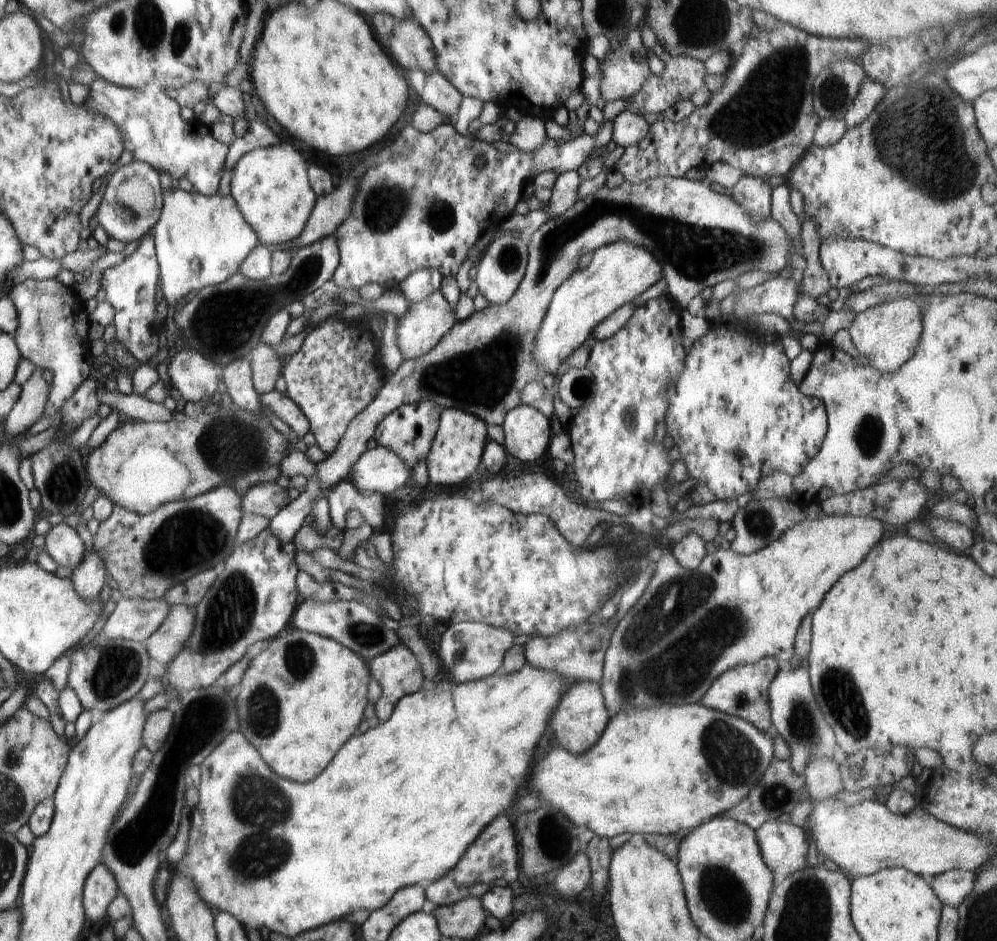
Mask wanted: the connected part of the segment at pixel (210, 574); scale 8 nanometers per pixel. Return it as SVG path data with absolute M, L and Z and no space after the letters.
M219 568L200 571L198 574L191 576L176 586L172 586L166 594L164 594L164 602L168 602L170 606L180 605L188 606L190 610L196 608L202 598L218 576Z

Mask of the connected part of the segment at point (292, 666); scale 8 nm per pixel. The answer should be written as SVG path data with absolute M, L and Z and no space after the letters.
M302 629L282 632L272 639L268 648L252 656L242 680L232 688L239 731L278 776L301 783L310 782L356 732L362 712L369 703L366 694L370 680L366 661L333 638Z

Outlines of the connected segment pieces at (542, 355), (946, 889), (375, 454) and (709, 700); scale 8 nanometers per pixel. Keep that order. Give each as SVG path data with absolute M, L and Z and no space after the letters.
M616 241L598 248L588 267L577 268L554 292L554 298L542 320L542 328L534 338L532 356L536 364L555 375L562 362L568 362L574 351L584 347L596 326L659 282L661 272L662 267L646 250L630 242Z
M951 870L936 875L929 883L943 905L957 909L974 888L975 880L975 872Z
M377 445L366 449L358 458L358 462L352 466L349 480L356 488L366 490L368 494L380 492L386 496L404 485L410 485L412 470L394 452Z
M769 656L761 658L756 664L740 664L732 670L726 670L724 674L720 674L714 680L714 684L710 686L710 690L704 694L704 698L700 703L705 708L712 708L712 710L742 718L742 720L750 722L752 726L756 726L762 732L771 731L773 725L768 692L769 686L778 671L777 660Z

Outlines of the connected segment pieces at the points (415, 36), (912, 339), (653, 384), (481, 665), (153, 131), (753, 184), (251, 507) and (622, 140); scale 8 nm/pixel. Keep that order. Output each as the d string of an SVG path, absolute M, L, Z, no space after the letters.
M414 18L401 20L389 37L392 56L407 73L413 70L420 70L422 74L437 72L430 36Z
M894 298L880 306L859 312L848 328L854 348L864 358L868 358L870 366L882 373L893 373L908 362L922 336L922 304L910 299Z
M669 296L648 300L635 308L626 325L612 338L594 342L587 350L587 367L593 374L595 392L591 403L583 406L570 420L569 437L575 456L572 465L579 491L591 506L605 500L625 500L639 507L648 502L654 486L659 485L666 492L674 486L668 482L668 472L672 466L662 442L666 436L664 426L668 410L666 388L682 374L688 358L688 352L680 344L682 335L678 325L683 310Z
M462 622L452 624L443 632L440 640L440 650L435 654L445 675L453 683L464 684L482 680L485 676L502 672L504 654L514 644L514 634L506 628L494 628L479 622Z
M97 76L89 87L84 104L116 124L126 151L132 153L136 161L145 162L158 172L169 172L178 180L186 178L196 192L204 196L217 193L229 145L216 142L209 125L201 124L196 118L183 120L177 101L154 86L134 90Z
M743 175L728 192L729 198L738 203L756 223L762 223L771 216L772 188L766 181Z
M266 482L252 486L242 499L242 512L246 514L260 514L271 519L290 504L288 489L276 482Z
M625 110L612 122L612 138L618 146L630 148L646 138L649 128L643 115Z

